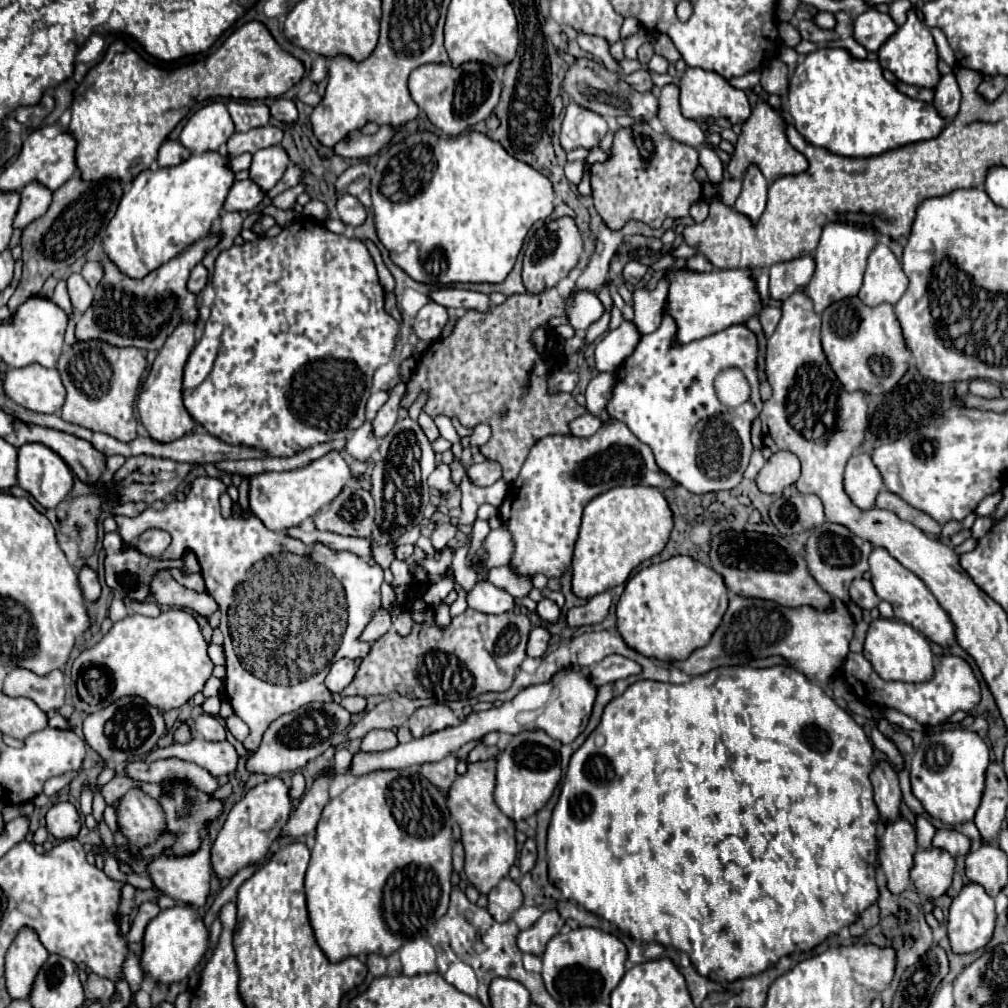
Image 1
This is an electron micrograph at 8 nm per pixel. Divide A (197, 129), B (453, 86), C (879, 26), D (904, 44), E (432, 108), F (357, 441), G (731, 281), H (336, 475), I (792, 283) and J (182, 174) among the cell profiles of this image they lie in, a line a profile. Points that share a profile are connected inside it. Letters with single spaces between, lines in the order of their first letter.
A
B E
C
D
F
G
H
I
J

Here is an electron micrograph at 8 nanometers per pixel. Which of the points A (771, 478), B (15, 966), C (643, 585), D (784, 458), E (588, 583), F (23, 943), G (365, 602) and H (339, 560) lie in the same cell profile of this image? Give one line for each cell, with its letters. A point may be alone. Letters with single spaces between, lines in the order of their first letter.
A D
B F
C
E
G H

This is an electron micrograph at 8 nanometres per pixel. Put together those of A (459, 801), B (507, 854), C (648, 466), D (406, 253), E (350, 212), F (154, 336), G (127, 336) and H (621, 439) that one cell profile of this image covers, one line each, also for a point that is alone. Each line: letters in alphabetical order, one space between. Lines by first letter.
A B
C H
D
E
F G

